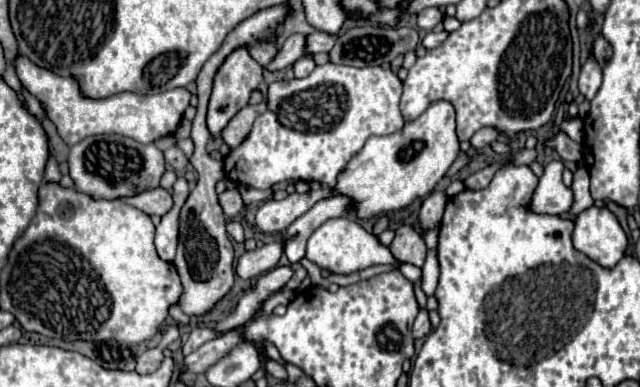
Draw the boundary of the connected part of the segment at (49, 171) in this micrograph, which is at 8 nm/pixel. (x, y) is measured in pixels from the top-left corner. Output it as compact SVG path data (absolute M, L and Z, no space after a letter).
M51 155L49 163L47 163L47 169L45 169L45 183L59 183L59 179L61 179L59 165L55 163L55 157Z

